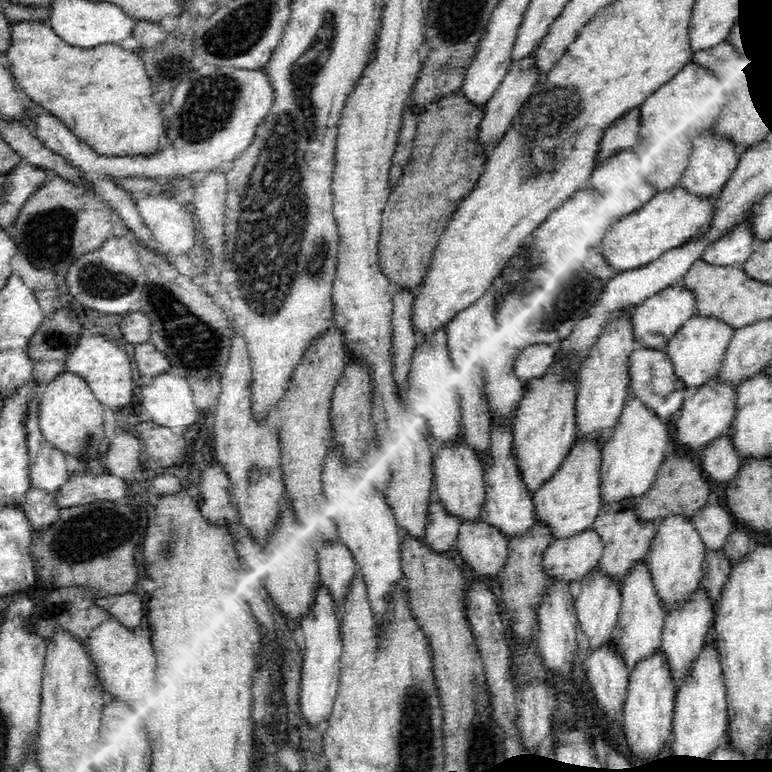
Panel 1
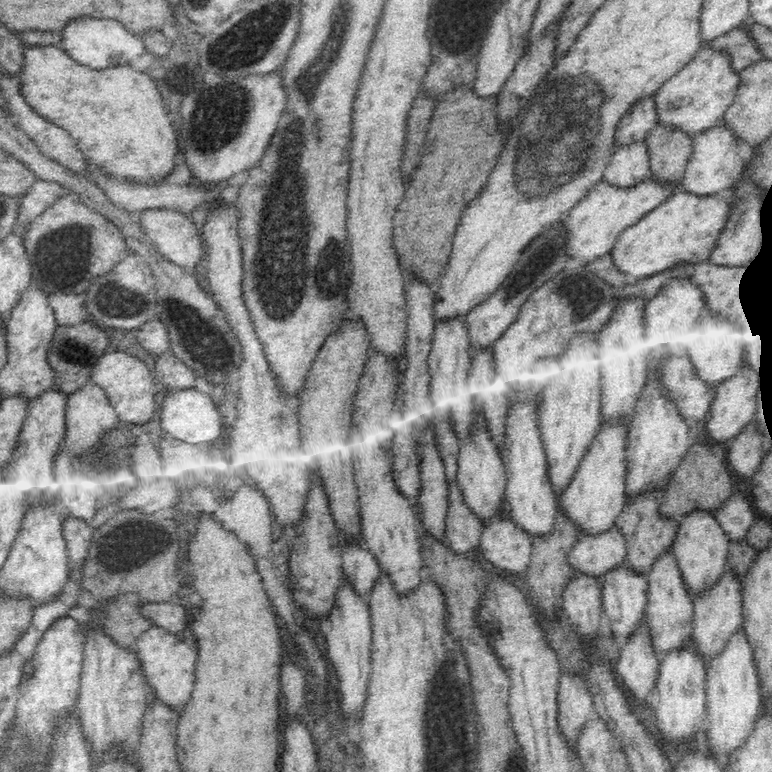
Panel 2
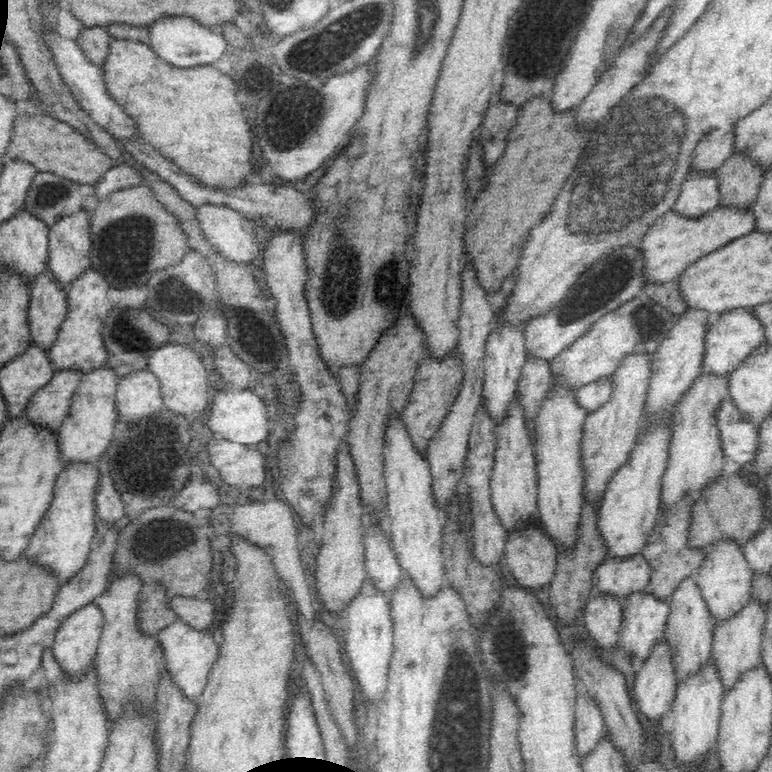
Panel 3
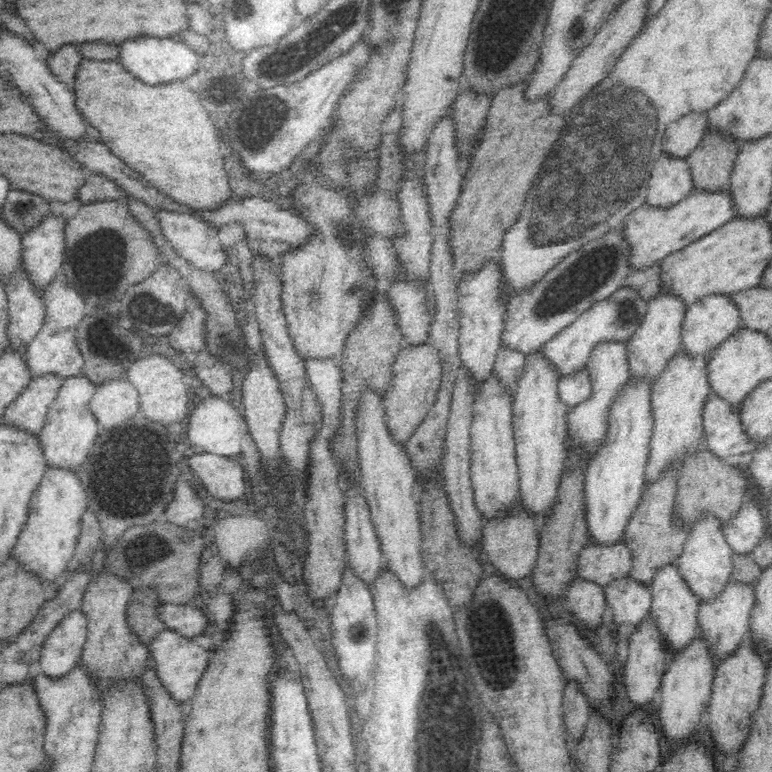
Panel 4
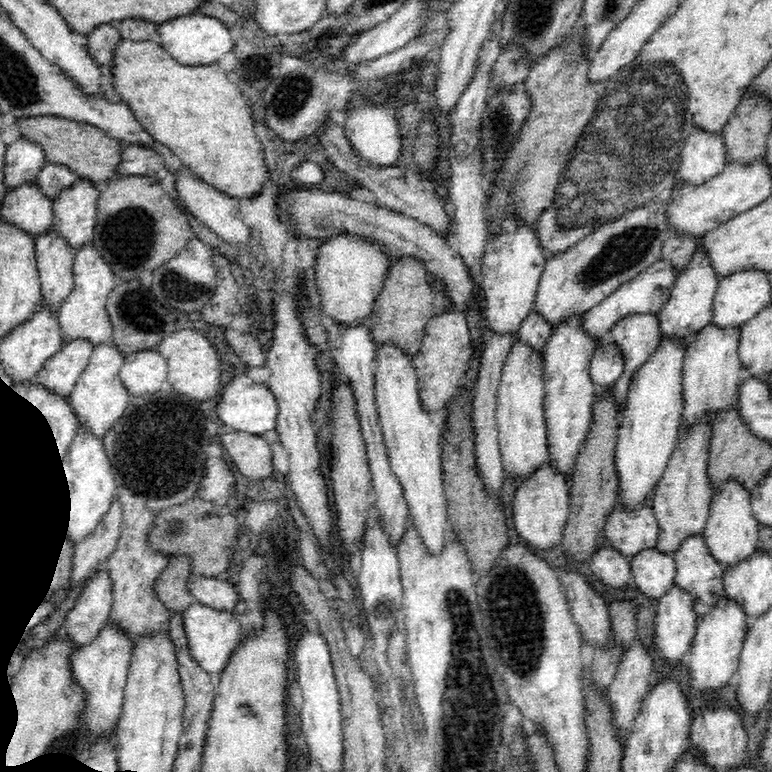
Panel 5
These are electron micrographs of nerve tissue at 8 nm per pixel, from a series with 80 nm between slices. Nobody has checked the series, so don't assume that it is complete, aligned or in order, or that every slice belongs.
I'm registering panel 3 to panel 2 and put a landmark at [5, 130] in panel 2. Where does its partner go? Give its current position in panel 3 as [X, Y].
[75, 118]

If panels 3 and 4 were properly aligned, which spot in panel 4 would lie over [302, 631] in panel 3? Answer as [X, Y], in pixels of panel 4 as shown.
[285, 641]

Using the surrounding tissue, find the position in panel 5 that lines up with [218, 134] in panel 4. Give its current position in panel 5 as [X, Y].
[247, 114]

